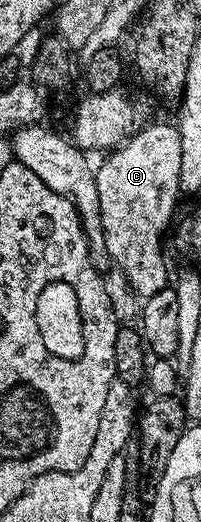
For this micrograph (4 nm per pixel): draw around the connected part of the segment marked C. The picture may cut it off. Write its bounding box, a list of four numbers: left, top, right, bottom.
[94,122,180,300]

